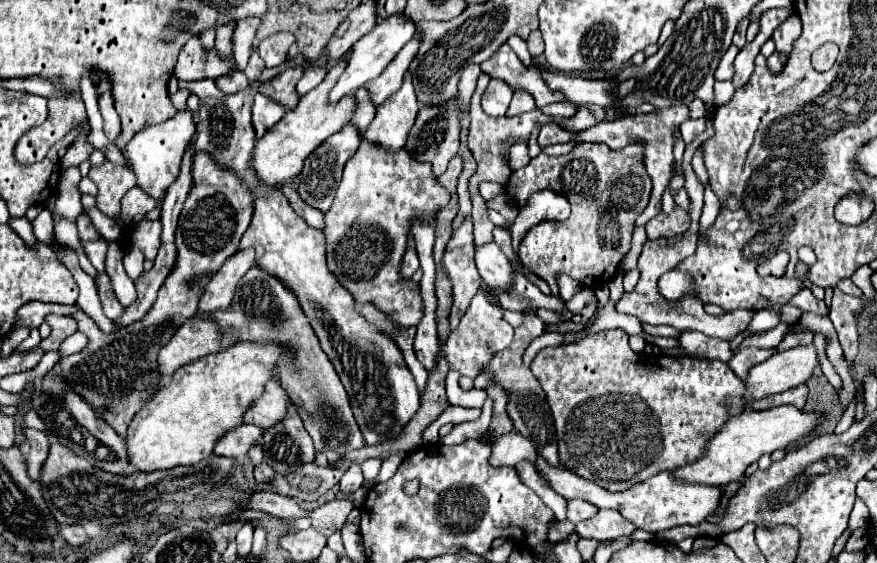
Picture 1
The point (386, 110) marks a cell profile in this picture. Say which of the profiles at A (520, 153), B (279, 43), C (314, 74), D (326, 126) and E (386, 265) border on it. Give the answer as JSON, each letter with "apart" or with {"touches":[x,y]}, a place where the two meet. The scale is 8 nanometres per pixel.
{"A":"apart","B":"apart","C":"apart","D":"apart","E":{"touches":[381,148]}}

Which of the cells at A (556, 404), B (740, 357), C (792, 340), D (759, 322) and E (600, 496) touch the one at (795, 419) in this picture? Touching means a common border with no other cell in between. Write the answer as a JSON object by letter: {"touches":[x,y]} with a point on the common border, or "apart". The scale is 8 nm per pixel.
{"A":{"touches":[708,439]},"B":"apart","C":"apart","D":"apart","E":{"touches":[693,483]}}

